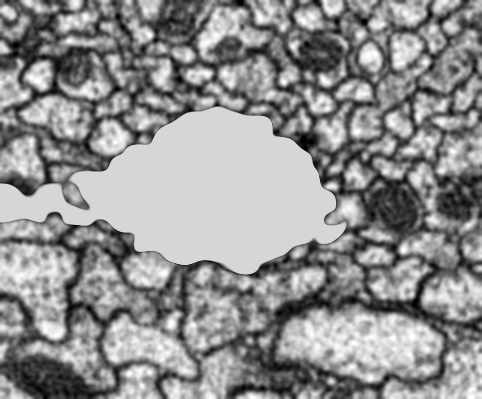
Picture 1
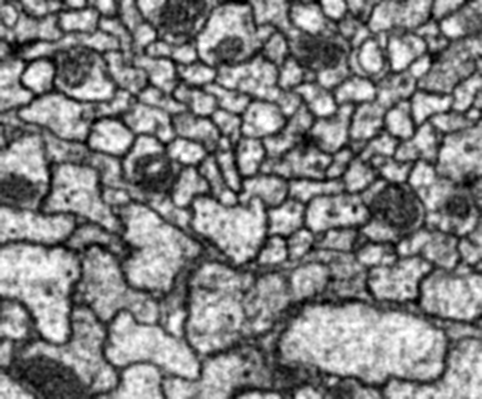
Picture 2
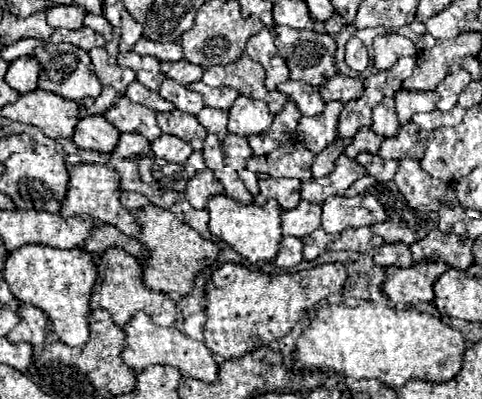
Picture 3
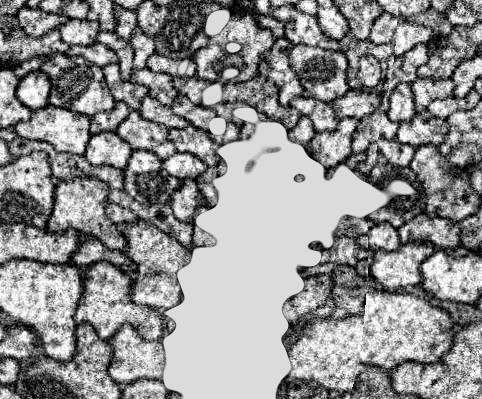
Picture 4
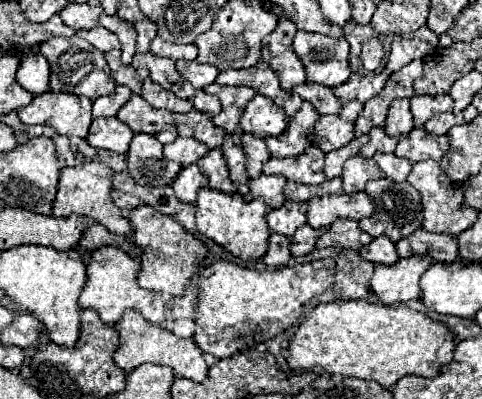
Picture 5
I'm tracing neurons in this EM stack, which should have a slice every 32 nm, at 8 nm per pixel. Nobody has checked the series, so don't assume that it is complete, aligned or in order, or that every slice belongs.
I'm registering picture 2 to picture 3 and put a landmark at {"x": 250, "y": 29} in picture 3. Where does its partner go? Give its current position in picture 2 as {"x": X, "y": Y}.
{"x": 265, "y": 31}

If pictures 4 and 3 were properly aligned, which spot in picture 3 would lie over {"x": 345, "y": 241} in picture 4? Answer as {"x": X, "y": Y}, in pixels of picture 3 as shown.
{"x": 362, "y": 228}

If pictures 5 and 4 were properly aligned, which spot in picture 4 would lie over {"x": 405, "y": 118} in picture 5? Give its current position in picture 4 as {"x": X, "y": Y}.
{"x": 407, "y": 103}

